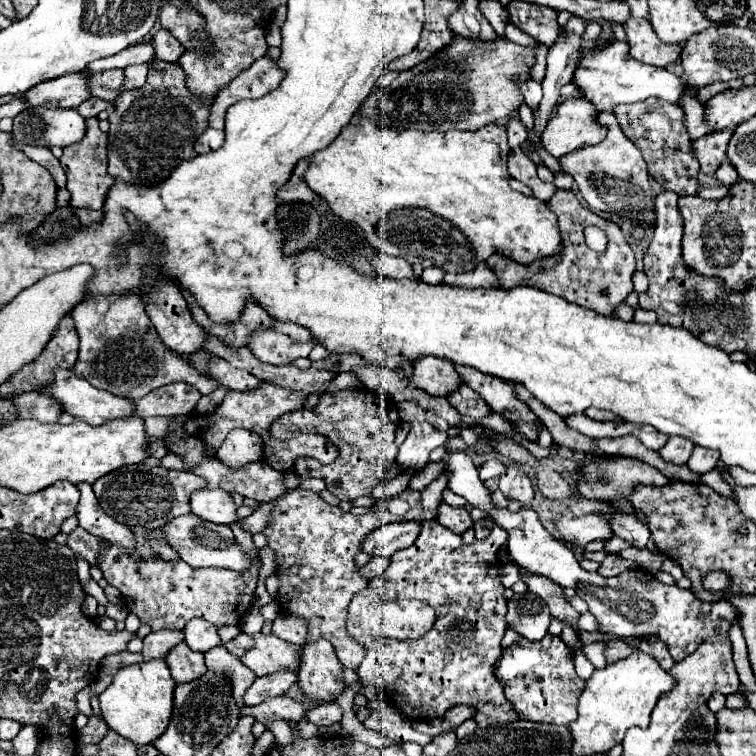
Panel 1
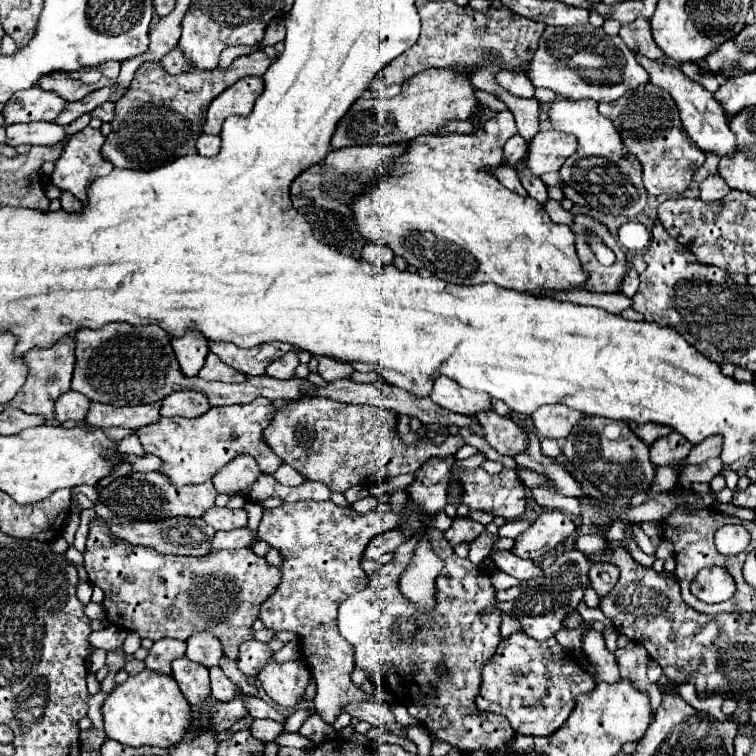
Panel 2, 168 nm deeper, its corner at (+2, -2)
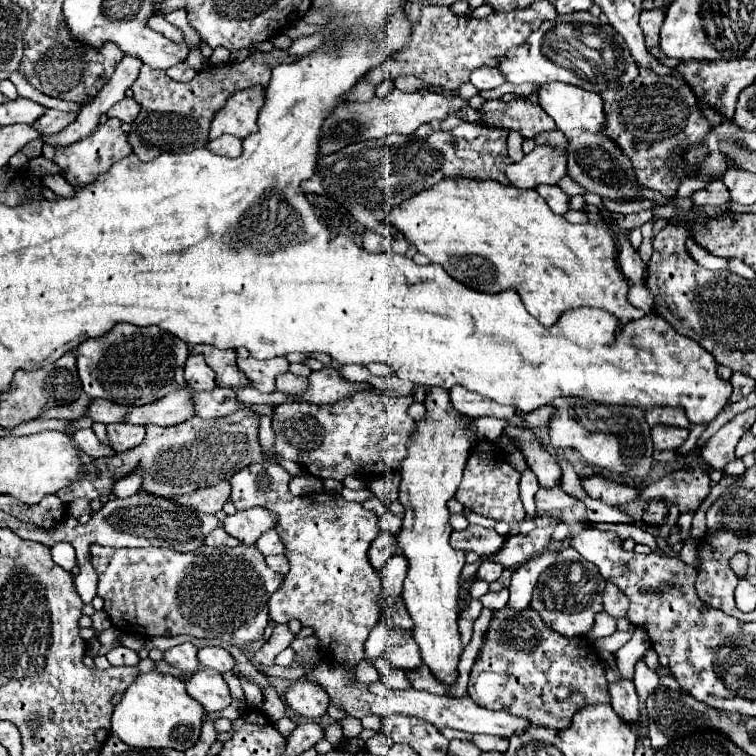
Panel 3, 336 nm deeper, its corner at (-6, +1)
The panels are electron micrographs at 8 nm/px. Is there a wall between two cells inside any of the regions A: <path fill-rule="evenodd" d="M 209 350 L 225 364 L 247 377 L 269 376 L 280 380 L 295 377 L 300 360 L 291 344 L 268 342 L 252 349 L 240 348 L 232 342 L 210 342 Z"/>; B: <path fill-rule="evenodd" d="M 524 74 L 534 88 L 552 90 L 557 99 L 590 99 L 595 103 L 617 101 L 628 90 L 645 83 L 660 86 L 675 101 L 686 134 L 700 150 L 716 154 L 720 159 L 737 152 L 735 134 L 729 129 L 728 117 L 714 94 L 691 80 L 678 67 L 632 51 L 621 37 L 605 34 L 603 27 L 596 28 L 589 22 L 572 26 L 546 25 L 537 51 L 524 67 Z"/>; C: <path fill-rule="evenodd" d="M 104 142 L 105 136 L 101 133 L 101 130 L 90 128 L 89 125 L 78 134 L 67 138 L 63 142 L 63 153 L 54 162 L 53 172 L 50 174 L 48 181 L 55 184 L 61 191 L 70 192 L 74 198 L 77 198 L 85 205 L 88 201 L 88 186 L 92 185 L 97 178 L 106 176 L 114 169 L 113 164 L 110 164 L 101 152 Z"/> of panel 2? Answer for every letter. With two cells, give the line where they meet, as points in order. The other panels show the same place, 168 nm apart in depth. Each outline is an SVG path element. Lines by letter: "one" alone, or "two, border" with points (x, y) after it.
A: two, border (293, 350), (272, 361), (265, 369), (266, 374)
B: two, border (634, 51), (633, 55), (647, 72), (649, 82)
C: one

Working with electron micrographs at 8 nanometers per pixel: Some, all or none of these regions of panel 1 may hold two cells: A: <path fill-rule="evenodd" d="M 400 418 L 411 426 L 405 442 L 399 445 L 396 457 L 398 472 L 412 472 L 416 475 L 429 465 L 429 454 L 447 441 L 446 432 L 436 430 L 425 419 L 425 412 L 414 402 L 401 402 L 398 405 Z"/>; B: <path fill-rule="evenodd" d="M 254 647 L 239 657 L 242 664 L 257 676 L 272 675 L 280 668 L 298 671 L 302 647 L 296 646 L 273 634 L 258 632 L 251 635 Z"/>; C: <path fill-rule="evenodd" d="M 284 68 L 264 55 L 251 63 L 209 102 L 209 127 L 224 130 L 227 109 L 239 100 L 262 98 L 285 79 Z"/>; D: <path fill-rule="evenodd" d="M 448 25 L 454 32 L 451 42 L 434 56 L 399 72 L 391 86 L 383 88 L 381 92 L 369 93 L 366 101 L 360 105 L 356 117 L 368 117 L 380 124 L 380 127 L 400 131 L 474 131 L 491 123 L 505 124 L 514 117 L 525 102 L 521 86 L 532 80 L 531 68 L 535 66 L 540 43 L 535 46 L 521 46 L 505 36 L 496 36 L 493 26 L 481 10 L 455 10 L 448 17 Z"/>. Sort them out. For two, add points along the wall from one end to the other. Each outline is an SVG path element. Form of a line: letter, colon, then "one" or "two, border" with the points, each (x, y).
A: one
B: one
C: one
D: two, border (454, 35), (459, 34), (483, 40), (492, 39), (496, 36)

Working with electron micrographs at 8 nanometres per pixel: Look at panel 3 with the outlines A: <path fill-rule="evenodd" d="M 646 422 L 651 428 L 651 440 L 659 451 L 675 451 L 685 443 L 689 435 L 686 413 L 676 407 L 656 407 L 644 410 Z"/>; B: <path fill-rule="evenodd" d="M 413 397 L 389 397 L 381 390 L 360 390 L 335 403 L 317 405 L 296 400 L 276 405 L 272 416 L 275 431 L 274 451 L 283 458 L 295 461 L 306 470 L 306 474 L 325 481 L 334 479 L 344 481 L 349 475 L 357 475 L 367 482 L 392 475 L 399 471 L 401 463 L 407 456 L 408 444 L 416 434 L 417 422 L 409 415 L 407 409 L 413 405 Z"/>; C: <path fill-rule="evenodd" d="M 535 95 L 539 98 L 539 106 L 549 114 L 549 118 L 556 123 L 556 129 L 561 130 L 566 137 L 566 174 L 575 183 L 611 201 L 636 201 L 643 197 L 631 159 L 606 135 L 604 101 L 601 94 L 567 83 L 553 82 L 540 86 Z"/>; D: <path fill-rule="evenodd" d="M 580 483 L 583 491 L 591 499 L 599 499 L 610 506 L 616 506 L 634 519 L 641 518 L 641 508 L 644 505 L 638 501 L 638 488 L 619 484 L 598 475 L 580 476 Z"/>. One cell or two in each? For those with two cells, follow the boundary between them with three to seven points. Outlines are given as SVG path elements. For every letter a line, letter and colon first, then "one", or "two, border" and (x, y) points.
A: two, border (651, 428), (660, 424), (688, 428)
B: one
C: one
D: one

